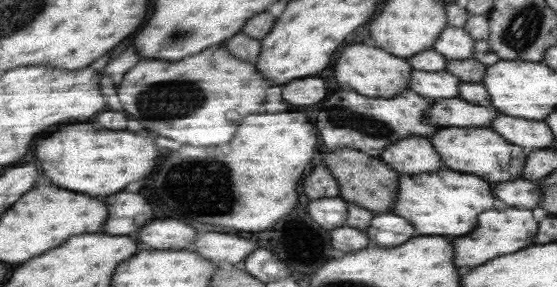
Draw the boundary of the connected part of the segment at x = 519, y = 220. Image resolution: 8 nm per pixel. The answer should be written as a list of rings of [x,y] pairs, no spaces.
[[[515,208],[487,210],[487,212],[483,212],[483,216],[479,216],[479,228],[475,228],[475,232],[451,240],[451,244],[455,248],[455,264],[473,268],[487,260],[493,260],[495,256],[513,254],[513,252],[529,246],[531,234],[535,234],[535,232],[537,232],[537,222],[535,222],[531,210],[515,210]]]

